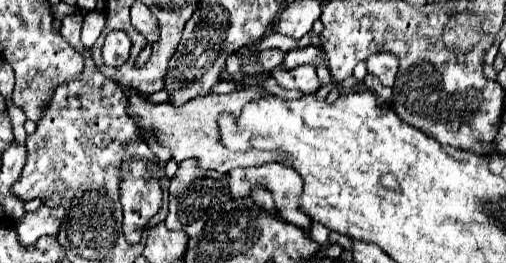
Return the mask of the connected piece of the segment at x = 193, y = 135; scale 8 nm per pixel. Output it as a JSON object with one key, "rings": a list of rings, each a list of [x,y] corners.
{"rings":[[[248,87],[248,89],[240,89],[240,91],[232,91],[228,95],[202,95],[196,97],[180,107],[172,107],[170,103],[150,103],[146,99],[142,99],[140,95],[130,95],[128,97],[128,113],[134,117],[138,127],[144,129],[152,129],[156,131],[158,139],[162,145],[170,147],[172,151],[172,159],[176,159],[178,163],[184,159],[196,159],[200,163],[200,167],[204,169],[214,169],[218,173],[228,173],[234,167],[258,167],[270,161],[280,161],[280,159],[288,159],[286,155],[276,155],[276,151],[252,151],[252,147],[246,153],[228,153],[228,149],[220,143],[220,129],[218,129],[218,117],[222,113],[230,113],[232,117],[240,115],[240,109],[250,103],[256,101],[264,95],[266,91],[262,87]]]}

